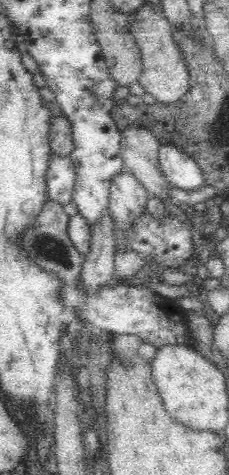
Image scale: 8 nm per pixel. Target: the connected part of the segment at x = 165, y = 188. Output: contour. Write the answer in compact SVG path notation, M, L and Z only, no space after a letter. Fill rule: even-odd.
M132 124L121 131L120 155L124 169L144 186L147 196L156 196L162 203L170 200L171 186L158 161L161 145L152 130Z

